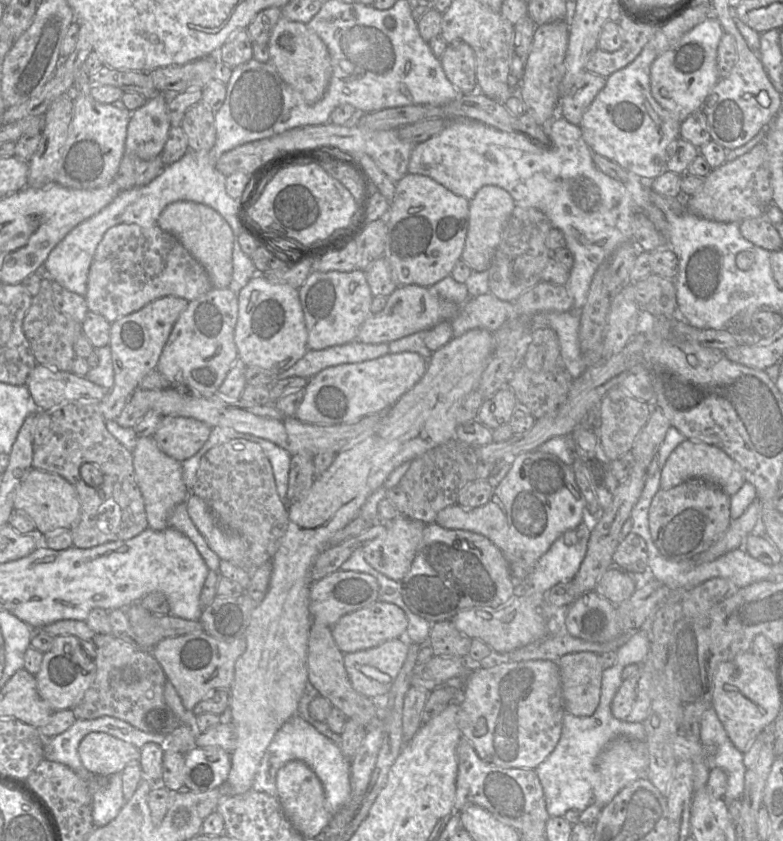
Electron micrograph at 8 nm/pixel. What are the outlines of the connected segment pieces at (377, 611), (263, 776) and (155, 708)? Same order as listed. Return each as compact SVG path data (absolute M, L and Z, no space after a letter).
M377 601L374 604L342 616L332 627L332 636L337 647L344 653L353 653L381 645L382 643L405 636L408 620L404 611L389 602Z
M298 714L289 719L277 731L267 747L255 774L252 789L277 797L277 772L282 766L292 760L300 760L307 764L320 779L325 793L325 807L331 816L335 815L349 801L351 792L351 760L343 755L338 745L321 734L314 726Z
M67 619L59 620L39 629L53 637L72 635L79 638L88 655L95 662L96 675L90 687L81 699L72 707L76 719L95 719L101 716L111 716L121 719L143 732L155 735L169 735L181 724L180 719L173 713L164 698L164 687L167 677L151 651L135 648L112 634L100 634L90 629L85 621Z

